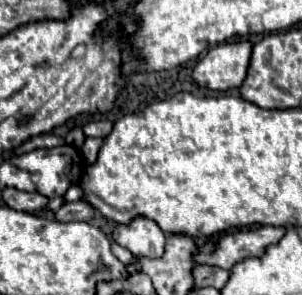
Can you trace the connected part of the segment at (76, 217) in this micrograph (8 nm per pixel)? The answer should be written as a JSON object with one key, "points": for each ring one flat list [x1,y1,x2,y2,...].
{"points":[[79,199,73,203,65,203,59,211,57,211,57,221,89,221,95,215,95,209]]}

